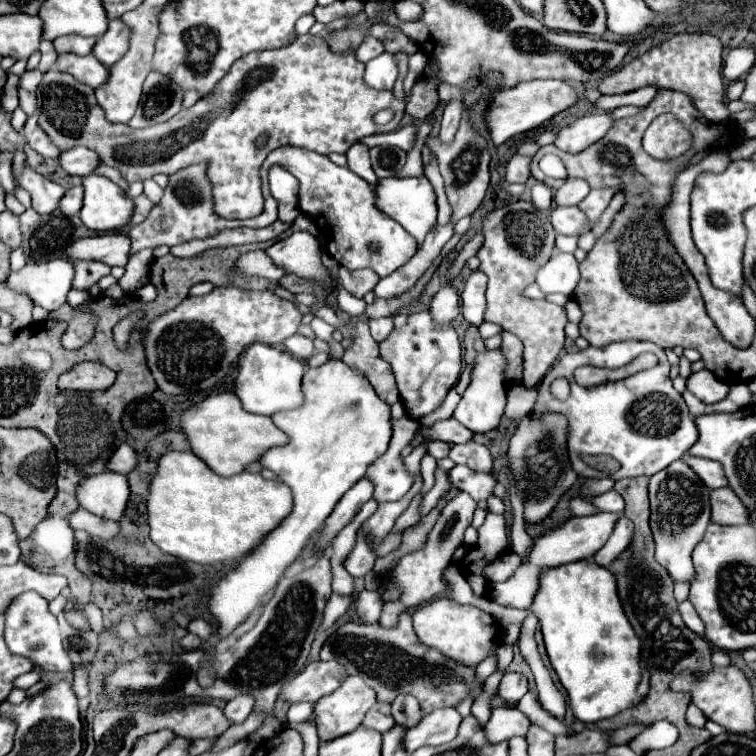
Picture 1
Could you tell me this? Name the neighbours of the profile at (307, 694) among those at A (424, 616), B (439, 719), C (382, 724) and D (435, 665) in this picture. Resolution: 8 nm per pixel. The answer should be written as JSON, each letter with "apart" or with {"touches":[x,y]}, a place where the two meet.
{"A":"apart","B":"apart","C":"apart","D":{"touches":[336,661]}}

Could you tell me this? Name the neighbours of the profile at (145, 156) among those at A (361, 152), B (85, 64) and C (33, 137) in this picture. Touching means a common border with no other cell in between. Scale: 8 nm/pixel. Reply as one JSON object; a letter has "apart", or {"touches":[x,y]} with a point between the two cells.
{"A":{"touches":[351,147]},"B":{"touches":[74,77]},"C":{"touches":[47,133]}}

